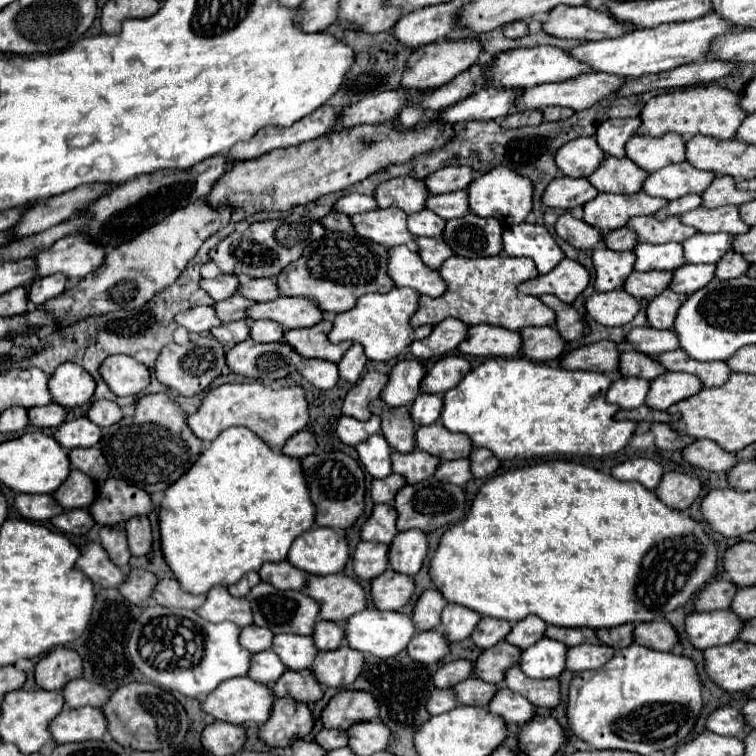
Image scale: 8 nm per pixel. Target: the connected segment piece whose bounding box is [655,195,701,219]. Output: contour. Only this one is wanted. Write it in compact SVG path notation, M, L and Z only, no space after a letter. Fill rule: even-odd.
M687 195L687 197L679 197L675 201L669 201L667 207L659 209L659 213L655 213L655 219L665 219L669 215L683 215L695 207L701 205L701 197L699 195Z

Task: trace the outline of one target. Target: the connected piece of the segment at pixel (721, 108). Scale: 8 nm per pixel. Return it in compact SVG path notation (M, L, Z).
M701 85L701 87L689 87L679 89L673 93L663 93L647 101L647 105L641 111L641 127L637 129L637 135L651 135L661 137L665 133L679 133L681 137L695 137L695 135L711 135L715 139L733 139L737 127L745 119L745 111L737 105L739 95L715 87L715 85Z

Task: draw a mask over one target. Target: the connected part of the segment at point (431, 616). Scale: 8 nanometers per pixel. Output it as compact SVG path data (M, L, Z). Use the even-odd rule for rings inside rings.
M429 589L429 591L421 593L415 607L413 607L413 613L411 613L411 619L415 621L415 627L419 631L437 629L439 621L441 621L439 617L441 617L441 611L443 611L445 605L447 605L447 601L443 601L439 591Z

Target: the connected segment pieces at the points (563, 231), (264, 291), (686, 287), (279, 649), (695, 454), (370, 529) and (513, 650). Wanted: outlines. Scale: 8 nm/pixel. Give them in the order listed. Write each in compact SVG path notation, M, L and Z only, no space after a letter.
M571 213L559 215L555 223L555 233L575 249L593 249L603 239L603 235L595 227L587 225L581 219L575 219Z
M249 279L249 283L239 285L239 295L251 301L273 301L279 297L273 279Z
M681 265L679 269L673 271L669 289L675 293L691 295L697 289L705 287L715 277L713 271L715 271L715 265Z
M275 635L271 651L279 655L287 669L309 669L317 647L311 637L303 635Z
M709 439L693 441L683 449L683 459L693 465L701 467L705 471L729 471L735 465L735 455L719 449L717 443Z
M375 505L369 519L361 525L359 537L363 541L377 541L377 543L391 543L391 537L395 537L397 527L395 527L397 511L393 505Z
M501 641L499 645L485 649L479 655L479 659L473 665L473 677L499 685L503 681L505 669L517 665L519 657L521 657L521 649L517 649L515 645L509 645L507 641Z

